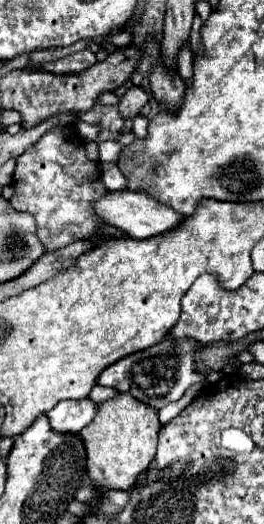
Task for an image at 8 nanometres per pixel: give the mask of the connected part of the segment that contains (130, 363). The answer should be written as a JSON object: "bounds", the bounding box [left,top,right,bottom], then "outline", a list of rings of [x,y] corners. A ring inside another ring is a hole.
{"bounds":[98,338,206,410],"outline":[[[164,338],[160,344],[146,348],[142,352],[136,352],[132,356],[120,358],[116,364],[108,366],[100,376],[98,384],[100,386],[110,386],[116,392],[126,392],[132,394],[136,400],[160,410],[162,406],[176,402],[182,398],[182,394],[196,382],[206,384],[206,376],[196,372],[194,366],[194,352],[198,344],[192,340],[172,340]]]}

